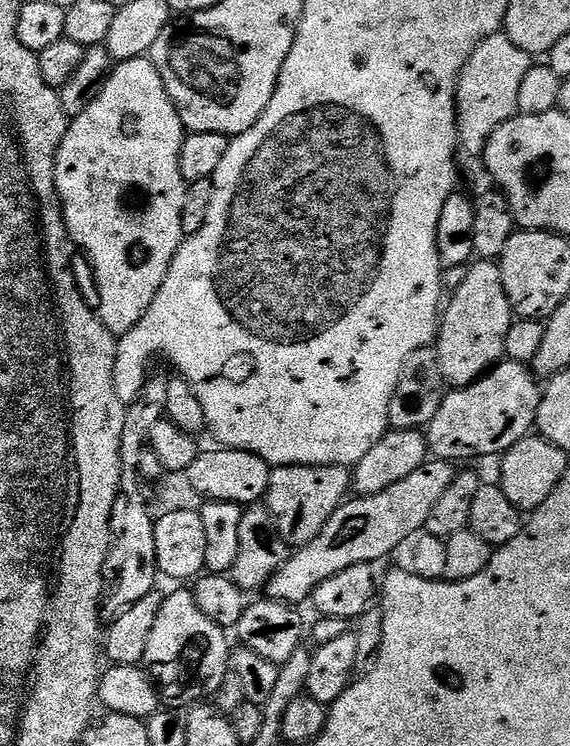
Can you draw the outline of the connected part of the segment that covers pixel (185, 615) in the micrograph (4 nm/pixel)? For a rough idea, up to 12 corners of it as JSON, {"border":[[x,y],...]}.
{"border":[[168,592],[143,663],[188,710],[230,671],[229,633]]}

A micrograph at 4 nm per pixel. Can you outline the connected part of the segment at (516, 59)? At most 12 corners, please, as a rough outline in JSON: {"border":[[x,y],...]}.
{"border":[[503,34],[472,51],[456,80],[456,138],[483,157],[520,112],[533,57]]}

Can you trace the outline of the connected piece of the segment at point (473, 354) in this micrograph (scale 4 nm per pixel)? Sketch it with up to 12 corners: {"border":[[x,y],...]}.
{"border":[[476,260],[443,309],[445,385],[505,359],[514,313],[499,263]]}

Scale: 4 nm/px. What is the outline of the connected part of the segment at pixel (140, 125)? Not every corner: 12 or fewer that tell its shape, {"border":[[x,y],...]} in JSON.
{"border":[[151,59],[113,67],[56,155],[117,338],[186,238],[186,129]]}

